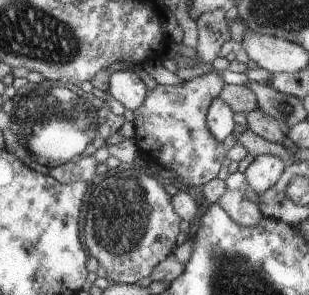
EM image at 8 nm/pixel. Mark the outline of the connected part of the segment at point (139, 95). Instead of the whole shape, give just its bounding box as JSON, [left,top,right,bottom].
[108,70,148,111]

